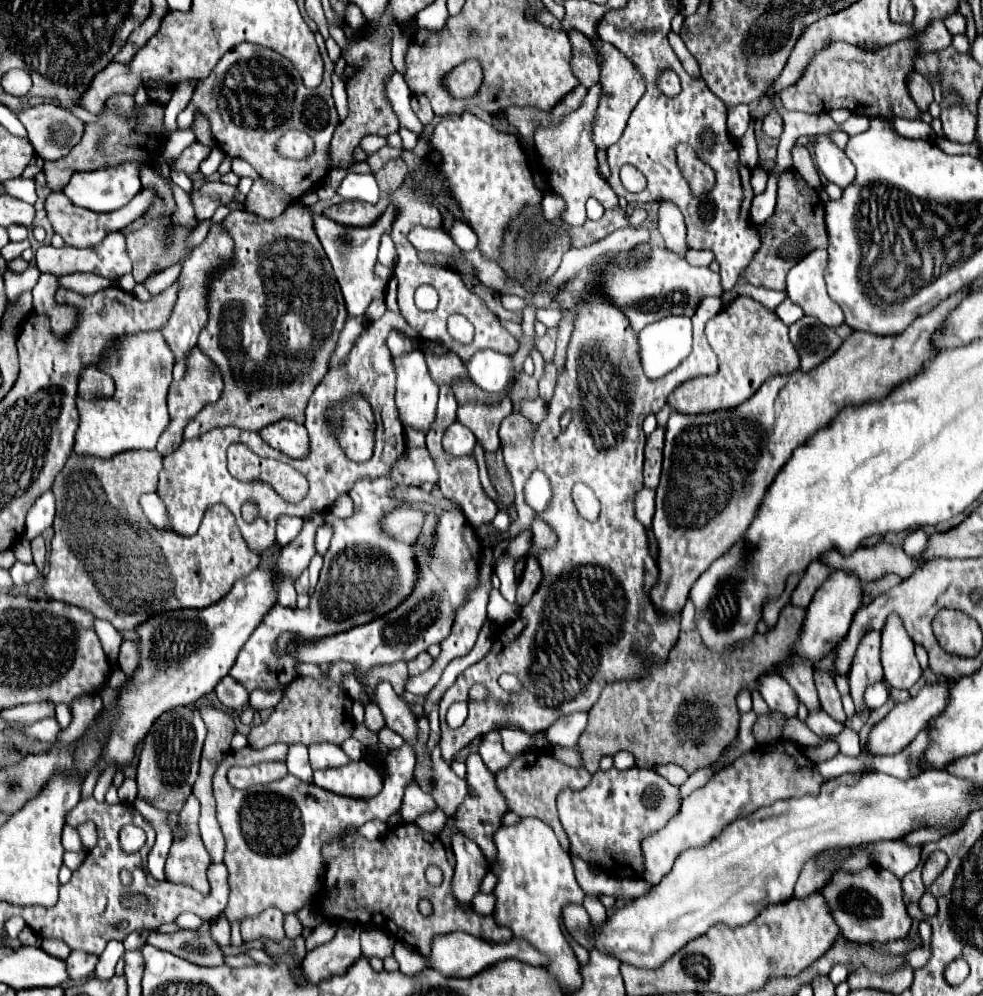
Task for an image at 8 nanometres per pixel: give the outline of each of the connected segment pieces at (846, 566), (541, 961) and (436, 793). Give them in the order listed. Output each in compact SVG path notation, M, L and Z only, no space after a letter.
M880 541L876 545L862 547L848 557L840 557L840 553L826 553L824 563L830 569L852 573L862 583L868 583L868 581L874 581L874 579L886 575L886 573L896 573L902 579L906 579L908 575L914 573L914 569L918 569L926 561L918 563L912 557L908 557L902 549Z
M460 931L448 933L448 935L436 935L432 939L432 949L428 955L424 955L424 959L430 969L442 973L444 977L472 977L472 975L480 973L482 969L486 969L488 965L494 965L504 959L518 959L518 961L526 961L530 965L546 965L544 955L540 955L526 941L512 939L508 943L488 943L484 939L478 939L468 933L460 933Z
M439 744L432 751L432 797L438 805L438 809L442 809L448 817L454 815L458 811L458 807L462 805L462 801L468 795L468 785L464 779L460 779L450 765L444 763L442 759Z

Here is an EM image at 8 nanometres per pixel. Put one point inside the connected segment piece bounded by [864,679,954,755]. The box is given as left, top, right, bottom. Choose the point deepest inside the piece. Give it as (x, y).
(893, 734)

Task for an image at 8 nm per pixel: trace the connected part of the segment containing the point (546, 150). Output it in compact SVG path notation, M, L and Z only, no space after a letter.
M598 83L588 89L588 95L578 111L564 117L564 121L560 125L550 127L550 129L538 129L534 135L534 143L536 143L536 151L540 155L542 169L548 169L546 171L548 183L566 201L566 211L562 213L562 221L572 227L584 225L584 221L586 221L584 203L588 197L598 199L604 209L612 209L619 205L616 193L606 183L606 179L602 179L602 175L598 173L596 145L592 141L592 121L594 121L600 97L602 97L602 87Z

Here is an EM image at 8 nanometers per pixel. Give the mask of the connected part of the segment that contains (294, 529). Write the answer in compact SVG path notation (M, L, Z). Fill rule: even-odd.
M280 515L276 521L276 543L278 545L286 545L288 541L292 541L294 537L300 535L304 527L304 519L302 517L290 517L290 515Z

